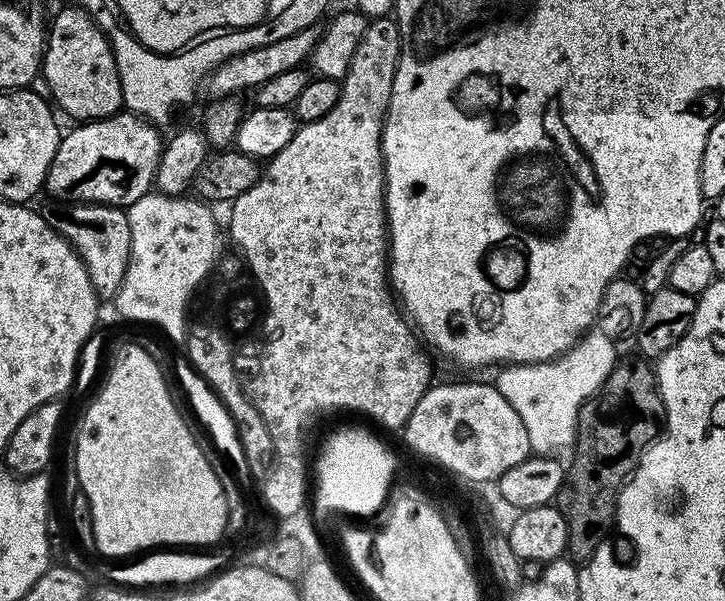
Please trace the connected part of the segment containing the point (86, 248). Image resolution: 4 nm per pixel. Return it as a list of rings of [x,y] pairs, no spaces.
[[[45,199],[38,211],[43,220],[80,255],[97,297],[115,297],[130,262],[130,222],[127,211],[109,204],[82,204]]]

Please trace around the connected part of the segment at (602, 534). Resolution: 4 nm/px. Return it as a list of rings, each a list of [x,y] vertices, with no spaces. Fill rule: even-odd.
[[[635,359],[629,364],[617,363],[612,373],[599,381],[596,393],[582,405],[577,418],[575,443],[570,452],[572,465],[567,465],[564,485],[560,487],[560,493],[554,501],[562,518],[566,518],[567,555],[576,562],[587,562],[596,553],[598,546],[609,539],[608,531],[611,533],[616,523],[616,497],[628,477],[636,471],[636,465],[640,463],[648,445],[658,436],[656,415],[662,412],[660,385],[656,382],[653,365],[643,359]]]

